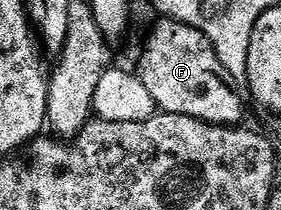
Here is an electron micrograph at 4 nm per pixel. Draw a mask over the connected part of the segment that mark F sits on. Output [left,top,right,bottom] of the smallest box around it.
[137,16,244,126]

